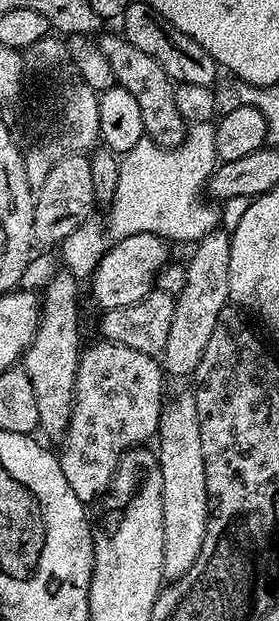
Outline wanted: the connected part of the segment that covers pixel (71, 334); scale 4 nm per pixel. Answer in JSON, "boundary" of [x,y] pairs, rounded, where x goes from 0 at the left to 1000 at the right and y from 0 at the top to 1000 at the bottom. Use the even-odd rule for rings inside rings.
{"boundary":[[[215,433],[151,469],[143,522],[115,552],[79,573],[79,593],[118,620],[136,652],[140,692],[172,700],[226,702],[258,670],[258,634],[272,618],[272,594],[287,586],[287,514],[272,498],[280,451],[240,435]]]}

